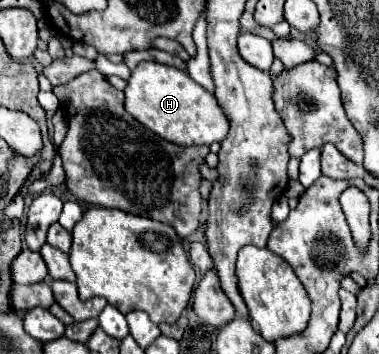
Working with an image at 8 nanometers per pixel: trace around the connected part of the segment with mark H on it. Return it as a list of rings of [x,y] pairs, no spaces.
[[[142,61],[128,79],[124,89],[126,93],[126,111],[136,117],[152,133],[168,139],[176,145],[210,145],[222,141],[228,135],[228,117],[218,105],[214,93],[206,91],[200,83],[188,77],[182,69],[160,65],[154,61]]]

